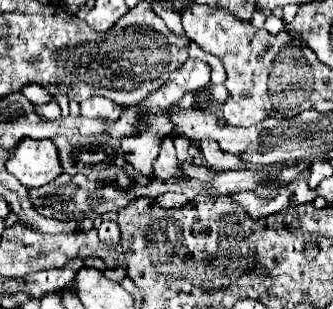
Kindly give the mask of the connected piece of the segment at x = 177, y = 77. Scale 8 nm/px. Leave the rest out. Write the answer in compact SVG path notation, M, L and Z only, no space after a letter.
M186 60L182 64L182 68L178 68L176 72L170 74L168 82L160 90L152 92L148 98L144 98L138 104L138 110L140 110L140 118L138 118L140 124L136 126L138 134L121 139L121 148L124 150L126 164L130 164L138 172L144 172L146 176L152 177L153 164L159 154L160 142L163 138L170 136L173 130L173 124L170 121L172 106L176 106L188 92L202 90L208 82L210 82L210 66L206 62L200 62L200 60Z

